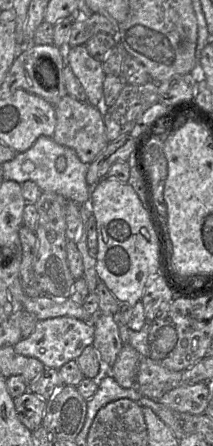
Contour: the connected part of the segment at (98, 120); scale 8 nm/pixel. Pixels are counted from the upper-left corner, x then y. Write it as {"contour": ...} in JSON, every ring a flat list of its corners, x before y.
{"contour":[[65,95,55,106,56,126,53,140,72,148,79,159,90,164,107,146,103,107,79,102]]}

